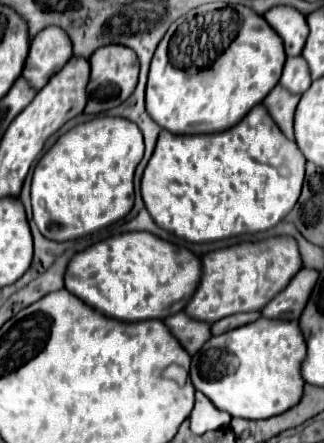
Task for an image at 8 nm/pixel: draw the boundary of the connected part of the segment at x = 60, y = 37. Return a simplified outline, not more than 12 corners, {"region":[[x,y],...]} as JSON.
{"region":[[57,26],[31,40],[23,78],[37,92],[71,58]]}

